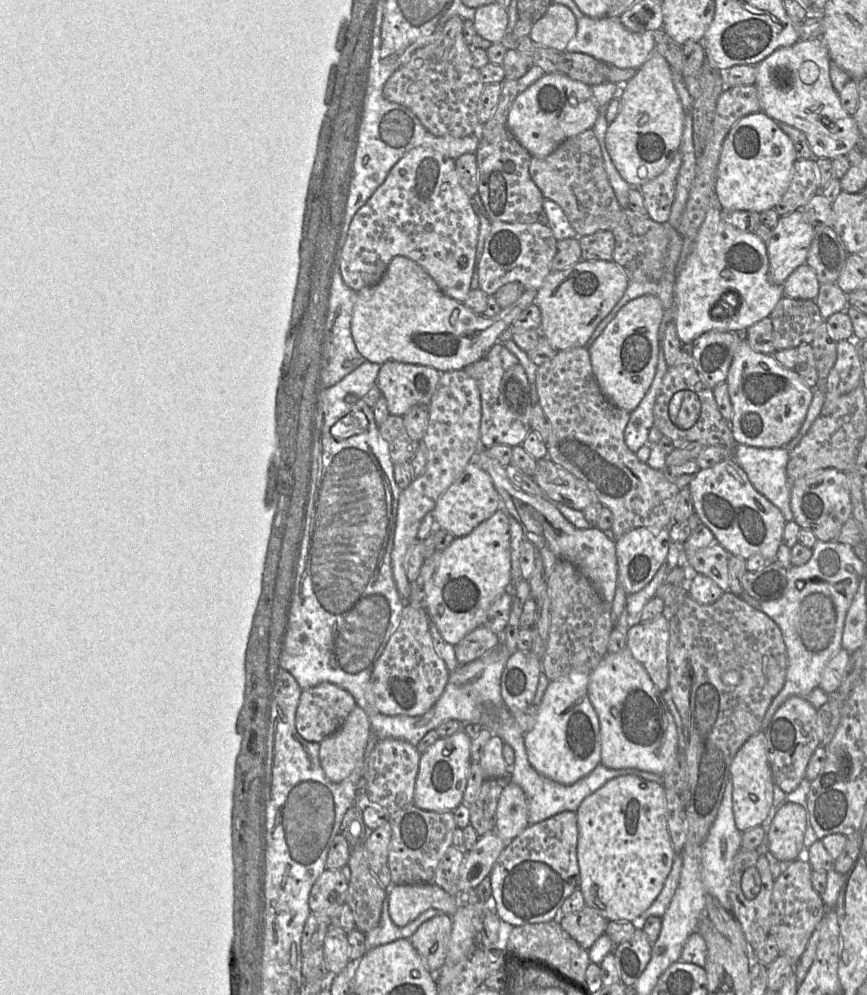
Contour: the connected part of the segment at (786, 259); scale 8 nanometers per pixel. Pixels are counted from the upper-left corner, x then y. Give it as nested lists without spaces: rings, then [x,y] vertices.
[[[801,210],[779,217],[776,226],[772,229],[772,236],[766,242],[769,279],[772,283],[783,285],[797,267],[806,263],[813,235],[814,227],[805,220]]]

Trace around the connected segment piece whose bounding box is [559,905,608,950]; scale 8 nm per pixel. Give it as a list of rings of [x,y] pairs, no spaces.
[[[585,905],[580,911],[563,916],[559,924],[582,948],[589,948],[605,933],[608,920]]]

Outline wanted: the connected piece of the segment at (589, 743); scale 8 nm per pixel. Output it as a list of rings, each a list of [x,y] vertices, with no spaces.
[[[572,673],[572,674],[563,676],[555,681],[550,681],[538,708],[536,723],[533,729],[528,733],[526,733],[524,736],[526,753],[528,756],[528,760],[530,764],[533,766],[533,768],[542,776],[562,785],[574,784],[578,780],[582,779],[583,777],[591,773],[595,769],[595,767],[600,764],[600,761],[601,761],[601,740],[600,740],[599,721],[598,721],[597,714],[588,697],[589,677],[590,675],[586,673]]]

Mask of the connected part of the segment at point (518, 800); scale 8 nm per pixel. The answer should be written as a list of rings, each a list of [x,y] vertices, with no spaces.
[[[509,781],[501,791],[498,800],[495,831],[508,844],[528,825],[526,795],[521,787]]]

